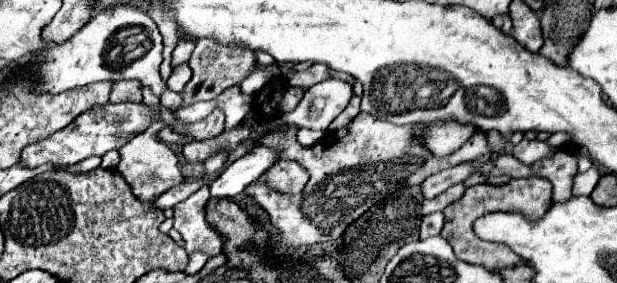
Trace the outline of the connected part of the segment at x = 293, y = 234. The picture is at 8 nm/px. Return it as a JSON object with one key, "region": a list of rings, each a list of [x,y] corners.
{"region":[[[357,115],[347,127],[327,133],[325,139],[329,141],[315,143],[313,147],[301,147],[297,143],[298,129],[296,125],[289,125],[285,134],[271,132],[262,139],[262,143],[268,147],[281,147],[281,159],[297,159],[309,171],[311,179],[305,185],[305,191],[301,191],[301,195],[273,195],[273,191],[265,191],[261,183],[251,183],[245,189],[271,215],[271,223],[279,231],[277,247],[281,251],[321,241],[335,241],[353,221],[379,203],[381,195],[395,193],[397,183],[407,187],[421,185],[427,177],[443,169],[475,161],[477,157],[491,153],[485,133],[477,131],[459,151],[447,159],[437,159],[411,137],[411,125],[393,125],[373,115]]]}

